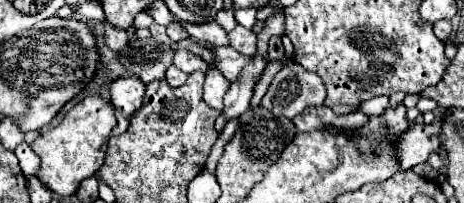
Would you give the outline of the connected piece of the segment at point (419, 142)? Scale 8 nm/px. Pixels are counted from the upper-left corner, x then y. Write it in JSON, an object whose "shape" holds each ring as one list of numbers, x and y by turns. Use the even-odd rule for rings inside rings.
{"shape":[[443,107,435,111,433,125,417,125,413,123,405,133,397,137,395,157,399,161,399,171,409,171,411,167,425,163,429,153,439,153,443,147,439,143,439,129,441,129,441,115]]}

